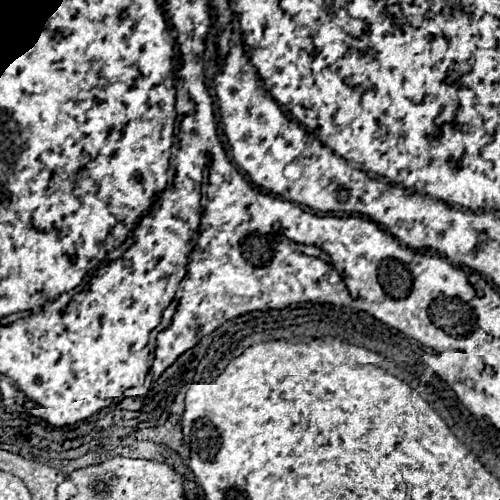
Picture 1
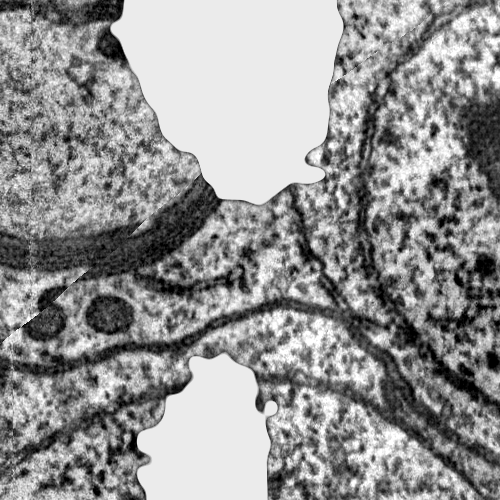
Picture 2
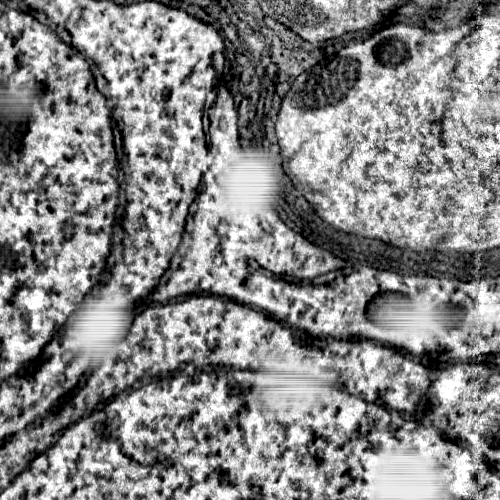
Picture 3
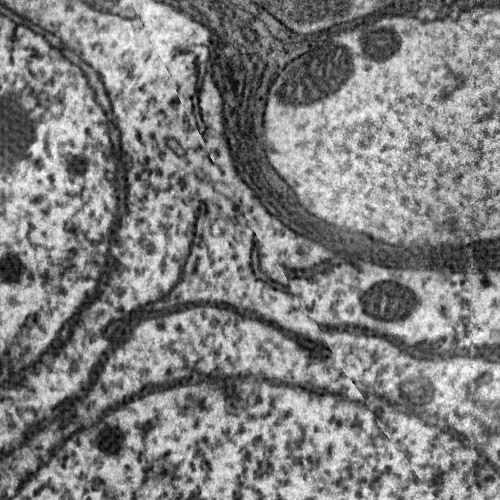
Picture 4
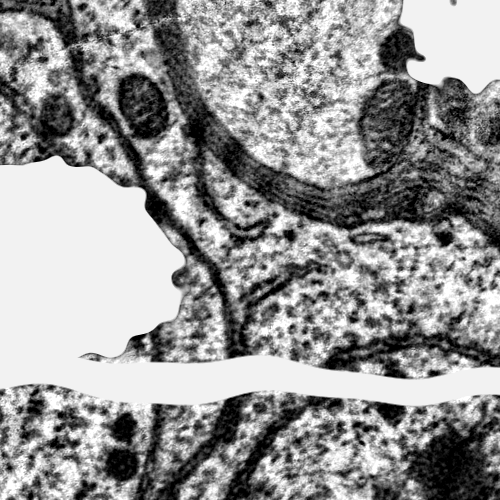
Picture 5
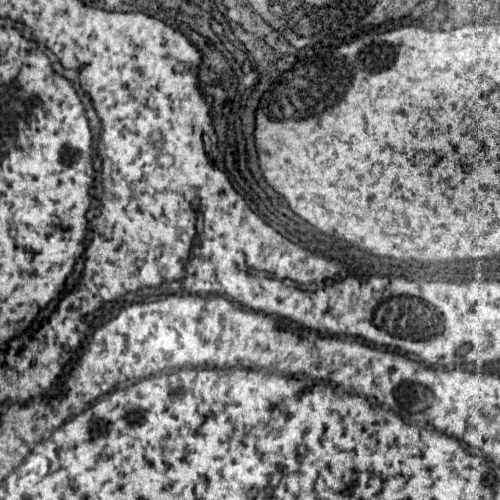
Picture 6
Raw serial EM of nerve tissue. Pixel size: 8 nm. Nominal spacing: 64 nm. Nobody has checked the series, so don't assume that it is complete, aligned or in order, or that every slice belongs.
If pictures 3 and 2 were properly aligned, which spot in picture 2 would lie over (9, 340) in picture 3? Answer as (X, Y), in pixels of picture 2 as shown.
(481, 348)

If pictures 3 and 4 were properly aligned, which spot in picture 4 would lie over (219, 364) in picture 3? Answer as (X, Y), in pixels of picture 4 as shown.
(226, 374)

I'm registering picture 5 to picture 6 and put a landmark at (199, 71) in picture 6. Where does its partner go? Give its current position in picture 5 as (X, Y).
(435, 229)

